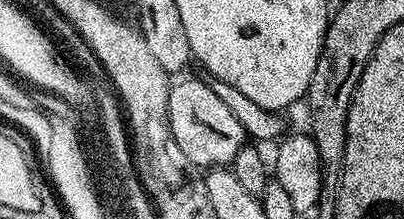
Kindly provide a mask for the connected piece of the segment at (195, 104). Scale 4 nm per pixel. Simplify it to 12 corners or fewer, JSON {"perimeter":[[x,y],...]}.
{"perimeter":[[176,81],[169,124],[200,168],[227,168],[248,141],[206,81]]}

